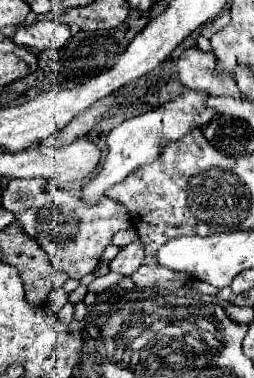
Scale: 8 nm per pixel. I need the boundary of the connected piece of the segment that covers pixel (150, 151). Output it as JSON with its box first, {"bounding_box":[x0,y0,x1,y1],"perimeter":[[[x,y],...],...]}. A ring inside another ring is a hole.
{"bounding_box":[79,91,217,207],"perimeter":[[[185,91],[185,95],[165,103],[163,107],[157,107],[157,109],[141,115],[145,119],[133,117],[133,119],[121,123],[119,127],[115,127],[107,135],[107,157],[105,157],[99,173],[93,179],[89,179],[79,191],[81,203],[85,203],[87,207],[95,207],[101,201],[101,197],[105,197],[105,191],[109,187],[127,179],[127,175],[133,173],[137,167],[153,163],[157,159],[157,155],[161,153],[161,149],[165,147],[165,143],[169,143],[169,139],[171,141],[181,139],[193,127],[207,125],[211,119],[215,119],[217,113],[205,105],[205,99],[207,99],[207,93],[203,93],[203,91]]]}

